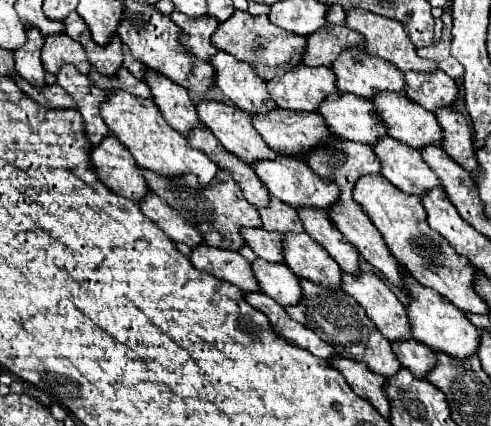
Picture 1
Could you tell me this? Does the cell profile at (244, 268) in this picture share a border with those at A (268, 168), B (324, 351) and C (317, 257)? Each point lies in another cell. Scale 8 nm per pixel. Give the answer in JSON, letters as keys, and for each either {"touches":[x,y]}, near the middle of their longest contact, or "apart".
{"A":"apart","B":{"touches":[252,292]},"C":"apart"}

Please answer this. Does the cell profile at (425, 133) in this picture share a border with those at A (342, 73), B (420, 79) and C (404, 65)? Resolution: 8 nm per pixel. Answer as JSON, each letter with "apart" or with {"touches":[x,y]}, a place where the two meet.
{"A":{"touches":[389,91]},"B":{"touches":[419,104]},"C":"apart"}

